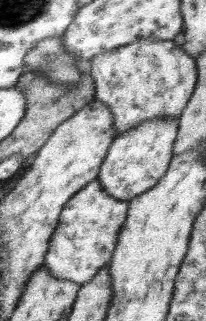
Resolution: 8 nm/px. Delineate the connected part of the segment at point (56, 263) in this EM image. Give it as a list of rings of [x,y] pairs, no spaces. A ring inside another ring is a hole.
[[[99,178],[76,194],[68,202],[60,226],[51,240],[46,264],[52,275],[60,280],[72,280],[82,287],[96,279],[115,257],[129,210],[130,202],[112,196]]]

